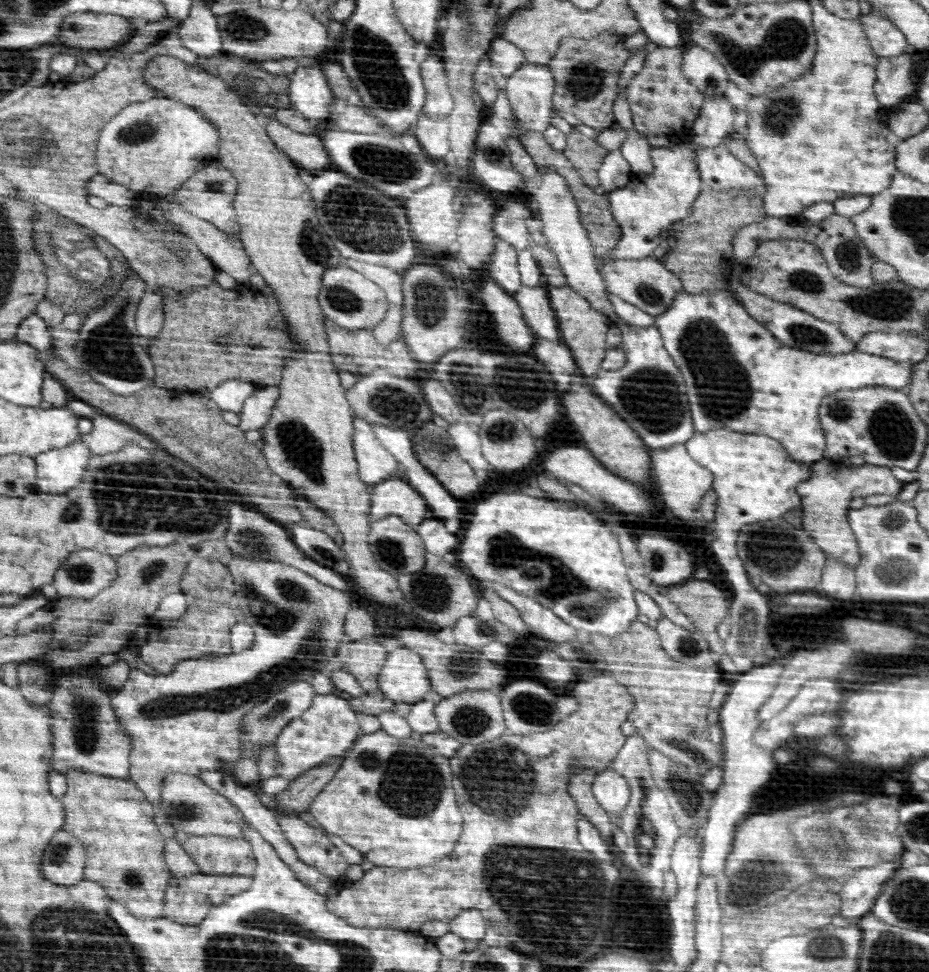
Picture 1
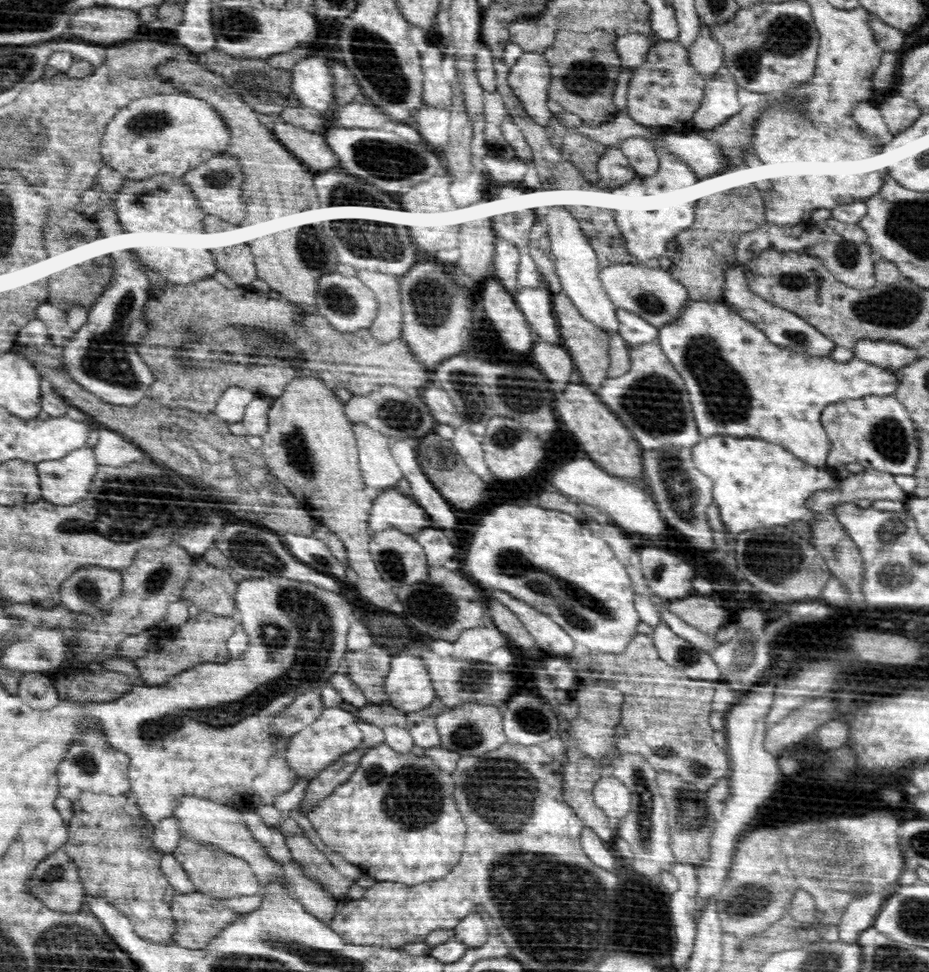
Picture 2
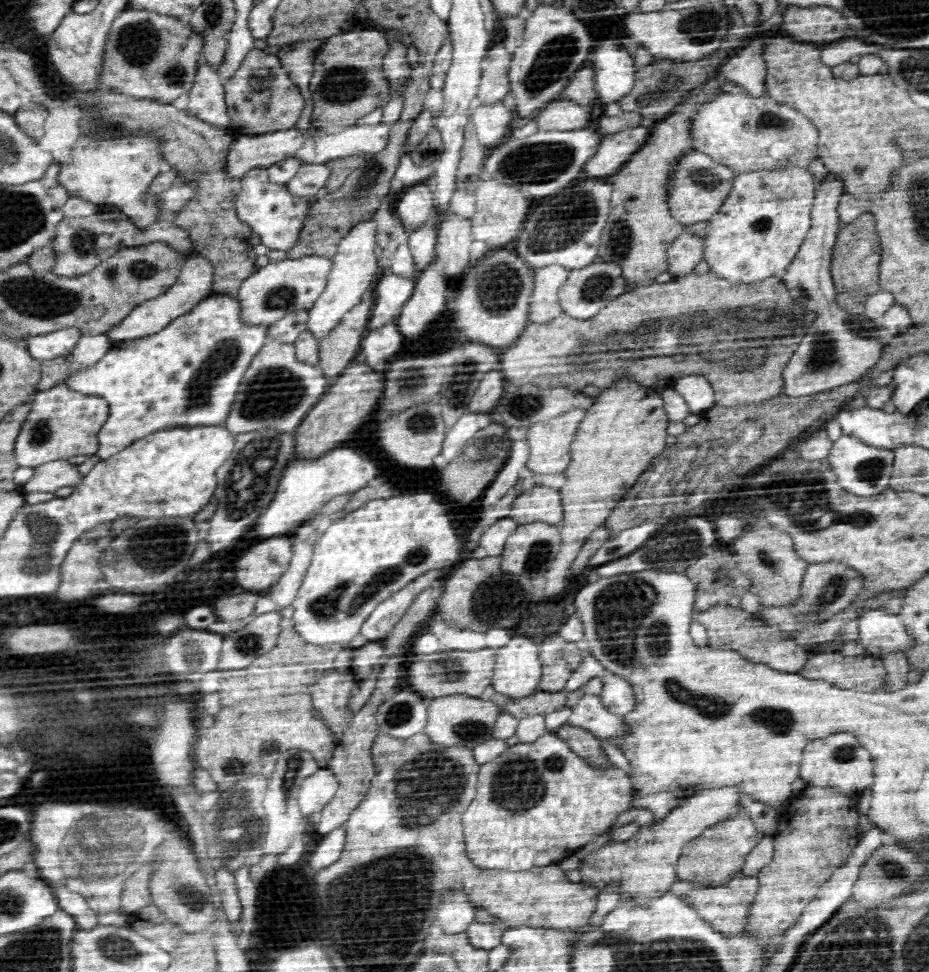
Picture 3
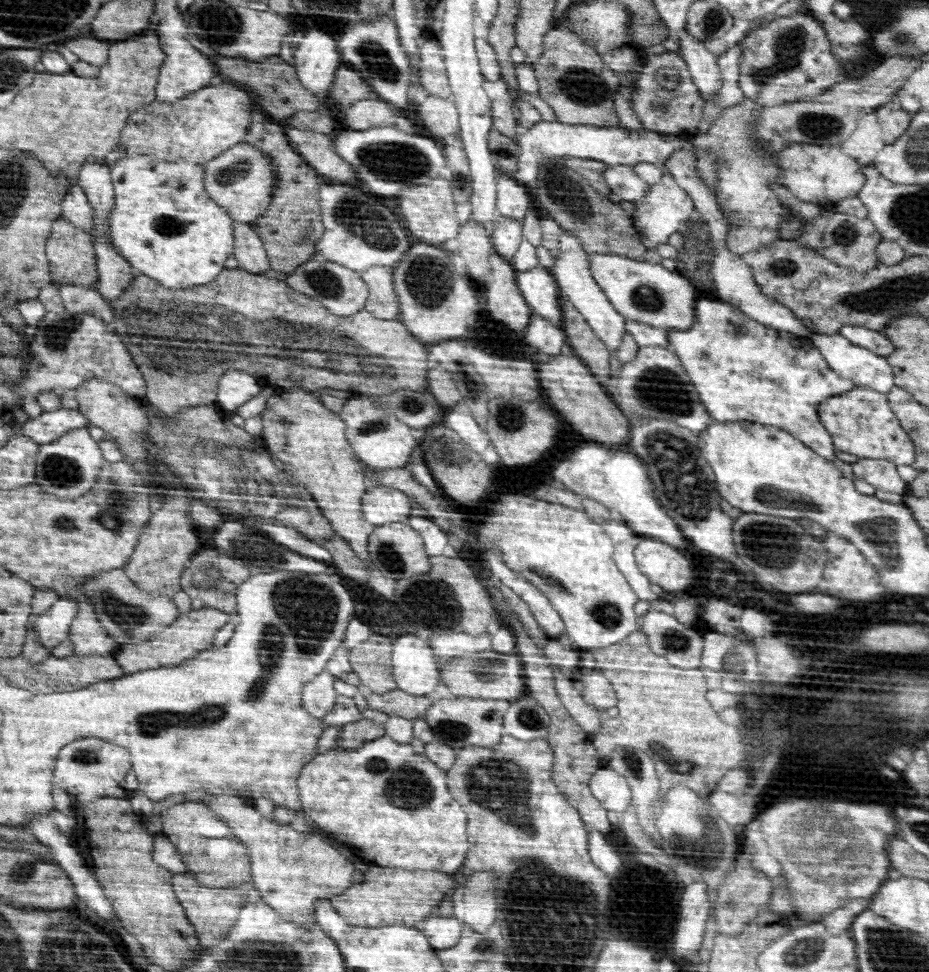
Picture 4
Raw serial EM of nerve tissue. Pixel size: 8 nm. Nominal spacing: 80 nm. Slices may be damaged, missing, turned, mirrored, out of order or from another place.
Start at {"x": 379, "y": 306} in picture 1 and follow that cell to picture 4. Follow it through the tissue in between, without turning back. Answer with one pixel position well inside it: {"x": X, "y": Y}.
{"x": 342, "y": 290}

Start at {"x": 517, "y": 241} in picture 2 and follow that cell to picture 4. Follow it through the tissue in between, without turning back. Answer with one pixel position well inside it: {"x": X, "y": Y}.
{"x": 513, "y": 202}

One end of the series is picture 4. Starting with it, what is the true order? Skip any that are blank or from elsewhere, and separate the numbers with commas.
4, 3, 2, 1

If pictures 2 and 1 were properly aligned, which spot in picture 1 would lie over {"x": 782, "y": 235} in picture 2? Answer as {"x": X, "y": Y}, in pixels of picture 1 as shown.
{"x": 781, "y": 229}

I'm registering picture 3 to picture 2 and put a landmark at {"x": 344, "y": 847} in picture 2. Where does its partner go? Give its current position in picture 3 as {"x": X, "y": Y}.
{"x": 587, "y": 830}

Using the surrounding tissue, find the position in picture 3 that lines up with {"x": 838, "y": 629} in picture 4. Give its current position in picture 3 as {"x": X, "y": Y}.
{"x": 90, "y": 629}

